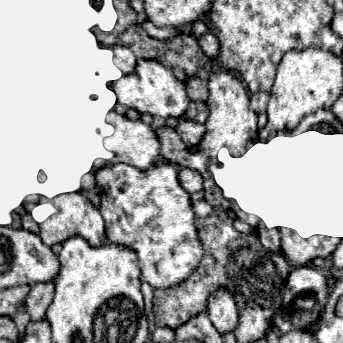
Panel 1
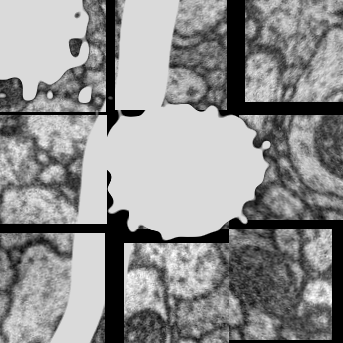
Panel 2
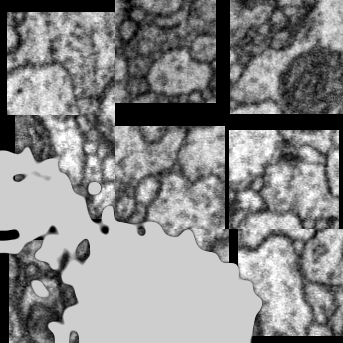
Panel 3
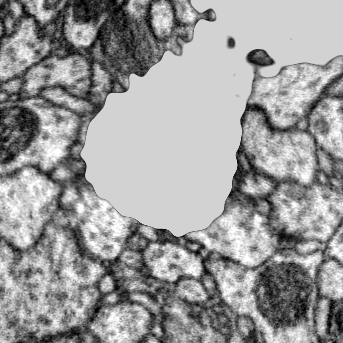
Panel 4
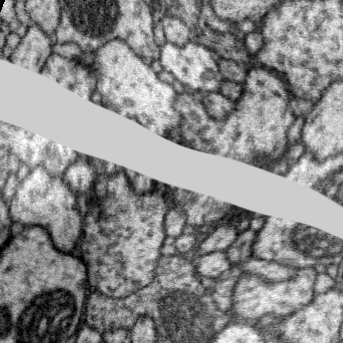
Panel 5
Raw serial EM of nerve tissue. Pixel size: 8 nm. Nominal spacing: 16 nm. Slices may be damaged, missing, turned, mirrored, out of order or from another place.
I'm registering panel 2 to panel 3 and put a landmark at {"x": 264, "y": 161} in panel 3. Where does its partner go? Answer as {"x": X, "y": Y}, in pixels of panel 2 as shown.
{"x": 34, "y": 135}

